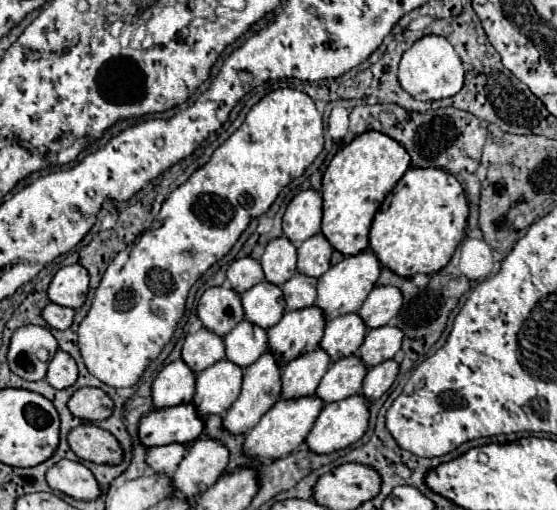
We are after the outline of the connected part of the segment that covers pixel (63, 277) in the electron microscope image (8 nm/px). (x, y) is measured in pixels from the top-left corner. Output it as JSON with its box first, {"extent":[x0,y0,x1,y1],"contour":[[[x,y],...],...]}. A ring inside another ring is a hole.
{"extent":[48,264,88,310],"contour":[[[72,264],[60,268],[54,274],[48,288],[48,298],[54,304],[76,310],[86,302],[86,292],[88,292],[88,272],[80,264]]]}

